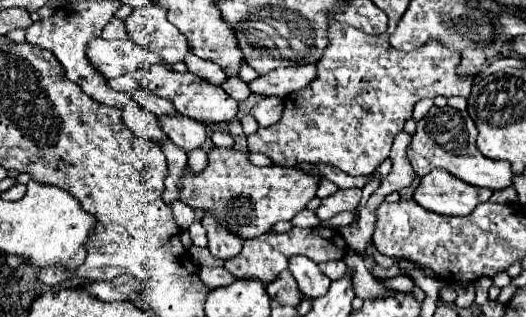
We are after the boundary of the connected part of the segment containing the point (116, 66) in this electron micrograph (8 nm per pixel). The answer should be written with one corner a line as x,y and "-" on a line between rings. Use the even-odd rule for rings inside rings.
97,37
87,45
87,59
105,79
137,71
145,63
145,55
147,51
129,39
105,41

